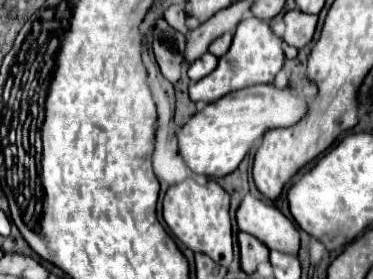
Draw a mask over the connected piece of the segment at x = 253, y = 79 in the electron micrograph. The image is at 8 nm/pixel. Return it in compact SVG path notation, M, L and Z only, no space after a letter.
M246 17L238 23L232 45L226 55L220 57L218 67L206 75L200 81L190 81L188 93L192 101L204 101L212 103L232 91L252 87L252 85L262 85L262 83L272 83L276 73L284 65L284 51L282 51L282 39L272 33L268 23L256 19L256 17Z

